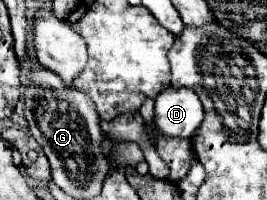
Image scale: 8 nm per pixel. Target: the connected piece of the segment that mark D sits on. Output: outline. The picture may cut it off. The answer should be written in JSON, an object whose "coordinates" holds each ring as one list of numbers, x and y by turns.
{"coordinates":[[168,87,156,97,154,123,146,127,148,137,192,137,204,119,202,103,192,89]]}

